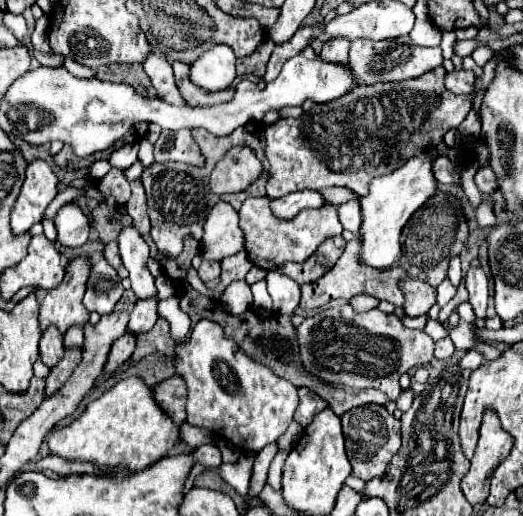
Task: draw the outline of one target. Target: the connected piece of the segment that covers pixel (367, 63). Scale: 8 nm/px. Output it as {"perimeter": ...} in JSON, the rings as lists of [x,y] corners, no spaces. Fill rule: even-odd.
{"perimeter":[[[398,37],[398,39],[384,39],[384,41],[370,41],[370,39],[356,39],[350,45],[350,57],[348,63],[364,85],[372,83],[386,83],[386,81],[406,81],[420,77],[428,71],[434,71],[438,67],[438,53],[432,47],[418,47],[410,43],[410,37]]]}

